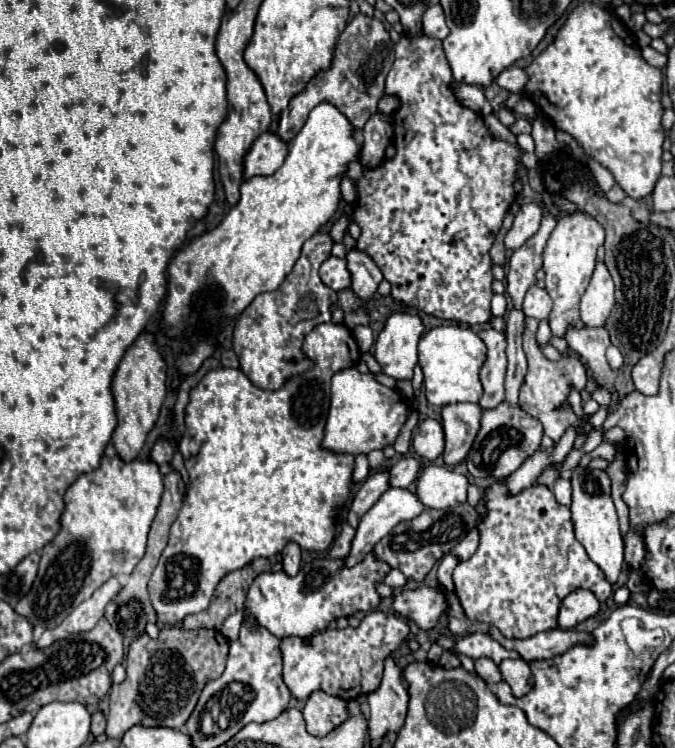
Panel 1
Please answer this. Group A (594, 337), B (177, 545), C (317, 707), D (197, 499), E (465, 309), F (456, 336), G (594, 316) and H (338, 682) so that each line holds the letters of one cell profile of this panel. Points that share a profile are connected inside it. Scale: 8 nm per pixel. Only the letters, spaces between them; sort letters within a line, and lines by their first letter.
A
B D
C
E
F
G
H

